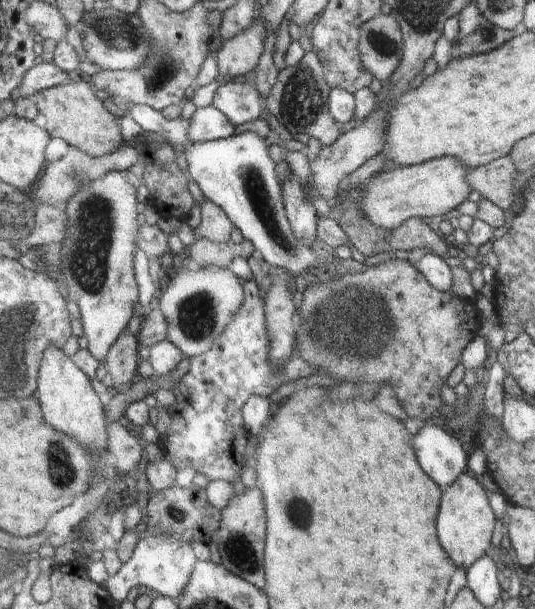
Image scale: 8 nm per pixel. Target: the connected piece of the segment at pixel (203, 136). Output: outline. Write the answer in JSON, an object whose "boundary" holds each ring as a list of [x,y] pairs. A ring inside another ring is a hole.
{"boundary":[[[213,105],[197,108],[188,124],[188,136],[193,144],[228,138],[236,132],[234,124]]]}

